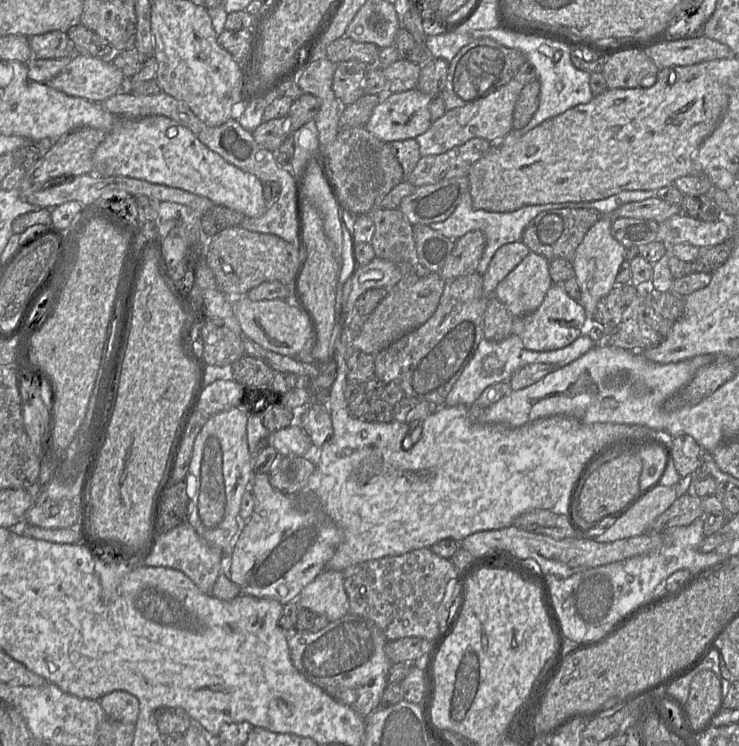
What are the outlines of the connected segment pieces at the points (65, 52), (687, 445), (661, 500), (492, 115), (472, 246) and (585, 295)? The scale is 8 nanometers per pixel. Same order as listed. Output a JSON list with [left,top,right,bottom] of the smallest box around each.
[[30,31,75,59],[668,434,705,476],[589,484,677,543],[416,79,523,156],[438,232,486,281],[572,216,626,326]]

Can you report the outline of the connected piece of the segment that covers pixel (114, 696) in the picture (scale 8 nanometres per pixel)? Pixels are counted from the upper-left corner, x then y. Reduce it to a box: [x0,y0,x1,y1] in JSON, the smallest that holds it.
[99,691,139,724]

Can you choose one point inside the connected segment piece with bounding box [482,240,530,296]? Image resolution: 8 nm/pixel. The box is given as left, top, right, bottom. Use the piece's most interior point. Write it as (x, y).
(507, 257)

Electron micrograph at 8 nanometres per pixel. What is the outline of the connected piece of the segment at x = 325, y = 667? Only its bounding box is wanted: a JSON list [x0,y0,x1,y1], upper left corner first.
[288,613,392,719]

